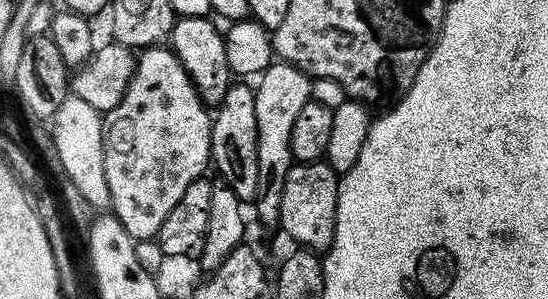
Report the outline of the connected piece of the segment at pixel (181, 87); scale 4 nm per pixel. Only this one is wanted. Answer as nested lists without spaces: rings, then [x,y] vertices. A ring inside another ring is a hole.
[[[143,49],[137,55],[124,100],[116,104],[116,108],[105,111],[102,120],[102,151],[104,176],[108,180],[109,209],[135,240],[157,239],[160,224],[164,224],[168,212],[172,212],[180,196],[184,196],[188,184],[203,177],[207,173],[206,166],[208,170],[211,165],[211,111],[196,92],[173,49],[162,49]]]

